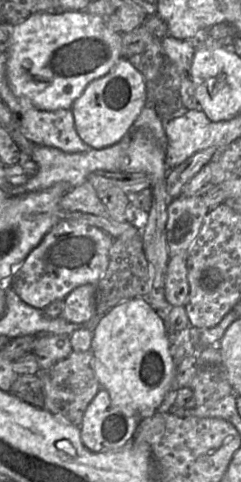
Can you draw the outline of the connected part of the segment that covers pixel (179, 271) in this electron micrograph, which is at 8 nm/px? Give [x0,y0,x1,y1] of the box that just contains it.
[164,256,189,306]

